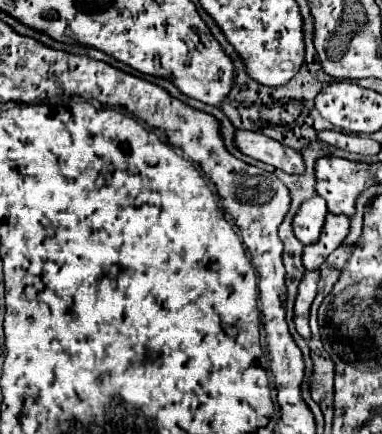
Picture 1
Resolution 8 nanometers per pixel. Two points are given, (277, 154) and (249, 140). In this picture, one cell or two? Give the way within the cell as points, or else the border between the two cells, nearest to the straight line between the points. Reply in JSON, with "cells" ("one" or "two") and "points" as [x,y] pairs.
{"cells":"one","points":[[261,146]]}

